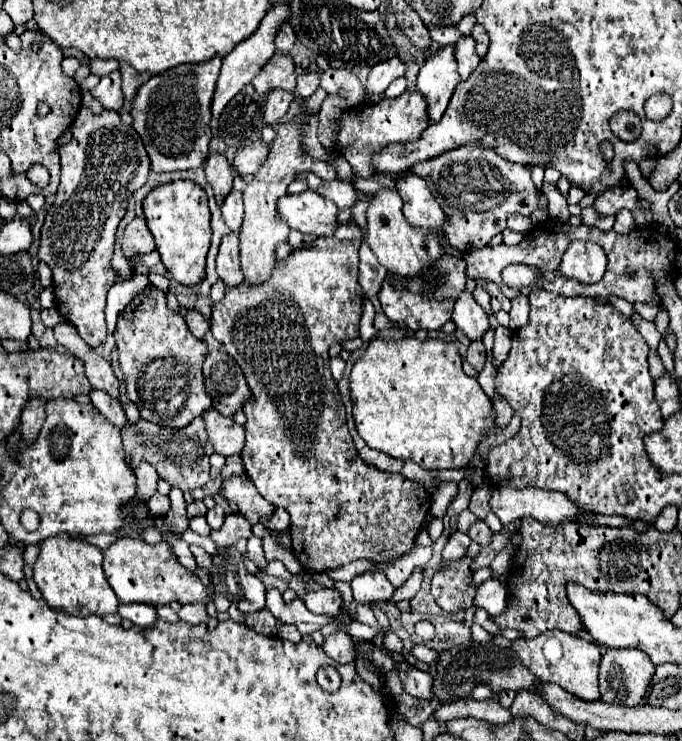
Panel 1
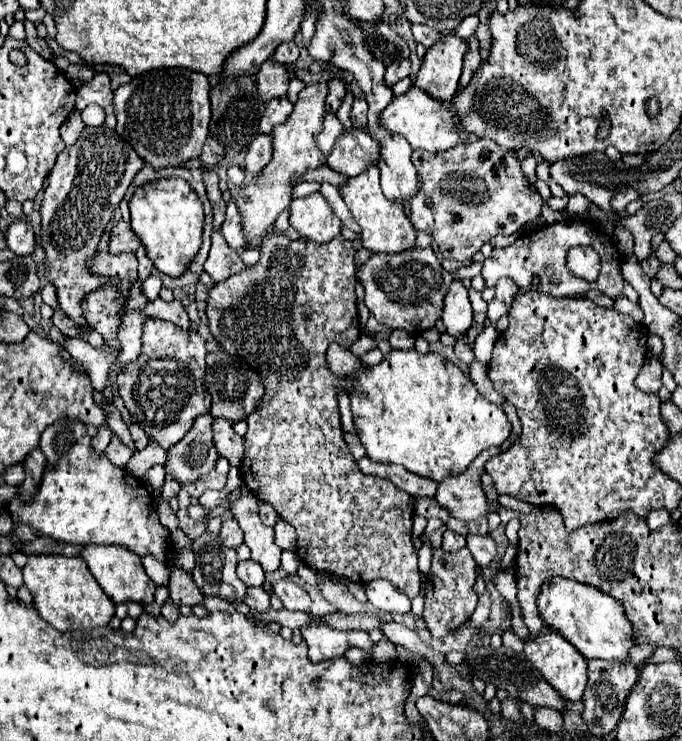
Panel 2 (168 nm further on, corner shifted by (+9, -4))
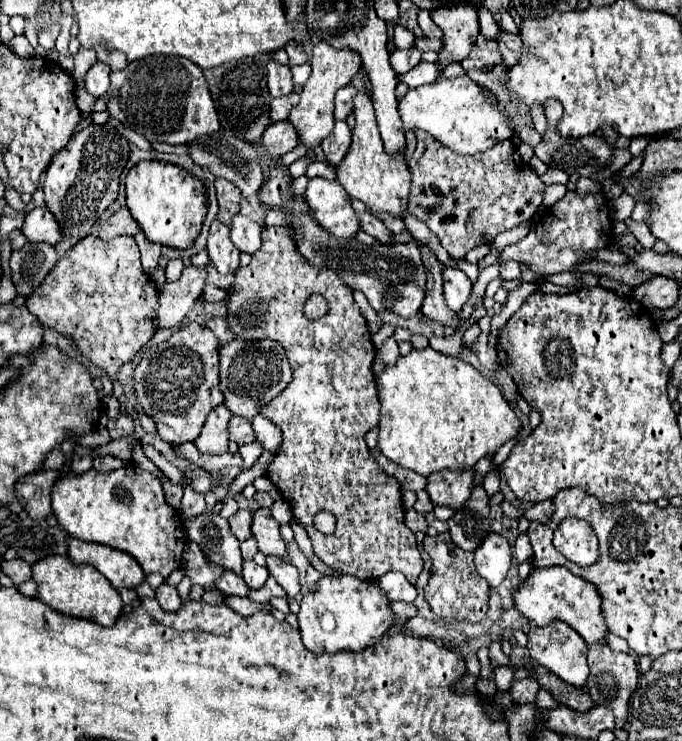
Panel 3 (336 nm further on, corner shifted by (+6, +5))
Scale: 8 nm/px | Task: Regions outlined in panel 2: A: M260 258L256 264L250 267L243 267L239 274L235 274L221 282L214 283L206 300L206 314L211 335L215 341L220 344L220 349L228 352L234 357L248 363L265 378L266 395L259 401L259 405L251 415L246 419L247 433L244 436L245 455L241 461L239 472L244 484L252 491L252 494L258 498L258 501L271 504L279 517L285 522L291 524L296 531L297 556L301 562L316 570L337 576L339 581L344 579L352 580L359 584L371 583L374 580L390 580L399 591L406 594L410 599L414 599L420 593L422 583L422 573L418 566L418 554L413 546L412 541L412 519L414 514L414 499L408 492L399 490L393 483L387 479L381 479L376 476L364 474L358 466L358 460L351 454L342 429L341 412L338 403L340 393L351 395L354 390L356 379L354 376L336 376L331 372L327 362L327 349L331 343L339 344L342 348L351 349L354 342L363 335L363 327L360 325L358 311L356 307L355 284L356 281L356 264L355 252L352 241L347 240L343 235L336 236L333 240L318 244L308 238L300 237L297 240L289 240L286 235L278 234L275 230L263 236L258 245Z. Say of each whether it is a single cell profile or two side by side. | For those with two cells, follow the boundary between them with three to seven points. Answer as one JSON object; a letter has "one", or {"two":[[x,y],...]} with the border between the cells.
{"A":"one"}

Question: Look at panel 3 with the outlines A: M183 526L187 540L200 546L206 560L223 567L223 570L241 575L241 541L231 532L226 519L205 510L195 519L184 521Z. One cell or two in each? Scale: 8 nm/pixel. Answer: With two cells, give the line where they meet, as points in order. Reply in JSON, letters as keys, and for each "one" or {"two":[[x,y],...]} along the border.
{"A":"one"}

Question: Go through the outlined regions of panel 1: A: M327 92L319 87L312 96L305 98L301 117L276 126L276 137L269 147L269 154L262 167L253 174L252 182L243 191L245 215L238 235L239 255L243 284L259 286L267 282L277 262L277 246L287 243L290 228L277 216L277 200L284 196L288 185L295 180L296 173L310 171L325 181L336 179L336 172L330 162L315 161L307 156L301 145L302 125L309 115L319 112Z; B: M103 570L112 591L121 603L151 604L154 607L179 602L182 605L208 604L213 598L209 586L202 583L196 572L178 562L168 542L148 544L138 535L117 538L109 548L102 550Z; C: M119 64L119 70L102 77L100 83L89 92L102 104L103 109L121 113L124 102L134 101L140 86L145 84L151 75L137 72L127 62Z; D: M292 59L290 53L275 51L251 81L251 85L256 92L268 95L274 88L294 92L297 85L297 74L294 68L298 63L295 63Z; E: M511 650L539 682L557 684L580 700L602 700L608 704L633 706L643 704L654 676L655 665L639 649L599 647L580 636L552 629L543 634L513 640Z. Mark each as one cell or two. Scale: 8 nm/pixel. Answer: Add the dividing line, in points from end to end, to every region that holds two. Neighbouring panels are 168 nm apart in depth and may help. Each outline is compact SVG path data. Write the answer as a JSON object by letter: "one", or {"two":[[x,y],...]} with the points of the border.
{"A":"one","B":"one","C":{"two":[[119,70],[120,89],[125,100]]},"D":"one","E":{"two":[[601,647],[598,668],[598,689],[601,699]]}}

